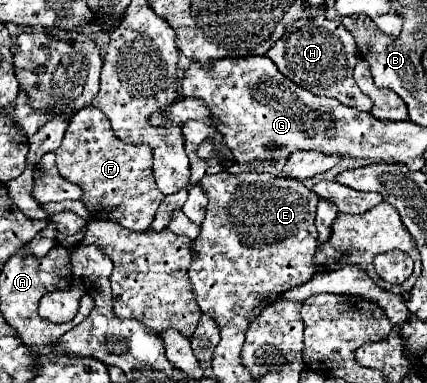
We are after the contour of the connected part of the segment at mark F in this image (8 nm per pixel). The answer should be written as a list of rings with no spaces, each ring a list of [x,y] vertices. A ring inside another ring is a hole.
[[[96,107],[82,109],[70,119],[64,141],[62,141],[60,149],[56,151],[56,167],[66,181],[76,183],[84,191],[82,203],[88,207],[92,217],[116,221],[130,231],[146,231],[150,225],[150,219],[154,219],[154,213],[156,213],[160,201],[164,199],[164,195],[156,187],[154,175],[152,175],[152,149],[148,145],[128,145],[128,143],[120,141],[114,135],[114,131],[110,129],[108,117]]]

